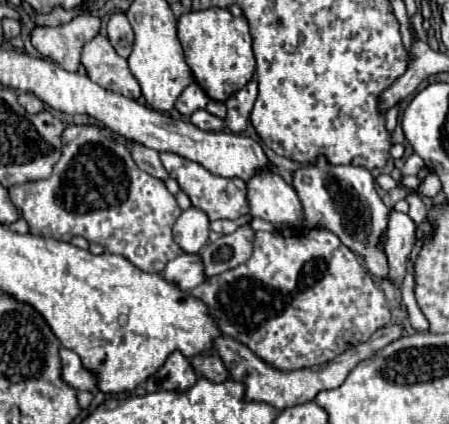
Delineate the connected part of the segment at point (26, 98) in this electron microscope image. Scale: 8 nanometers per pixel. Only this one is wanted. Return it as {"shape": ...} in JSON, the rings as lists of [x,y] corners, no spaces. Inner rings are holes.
{"shape":[[[19,93],[19,103],[29,111],[29,113],[39,113],[43,111],[43,101],[39,97],[35,97],[33,93]]]}

